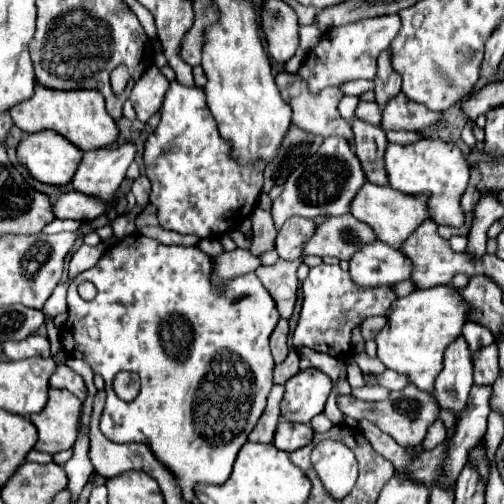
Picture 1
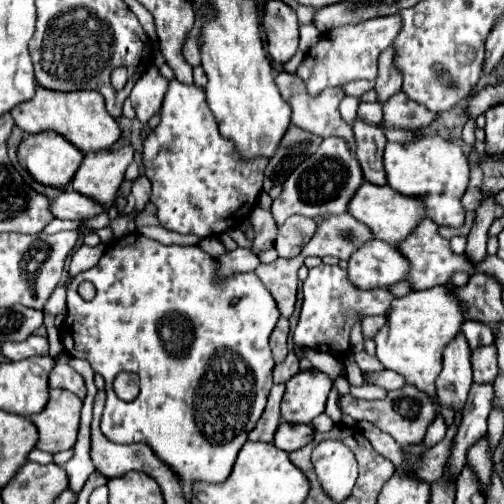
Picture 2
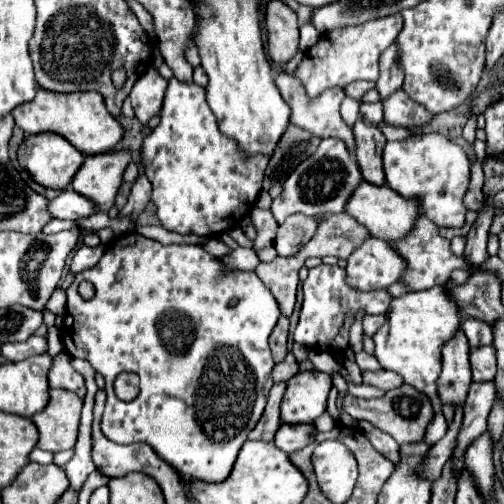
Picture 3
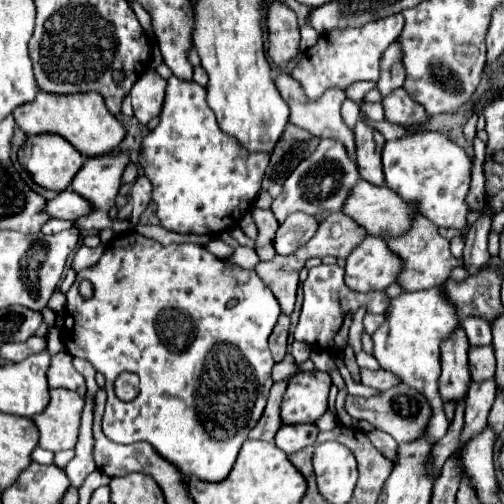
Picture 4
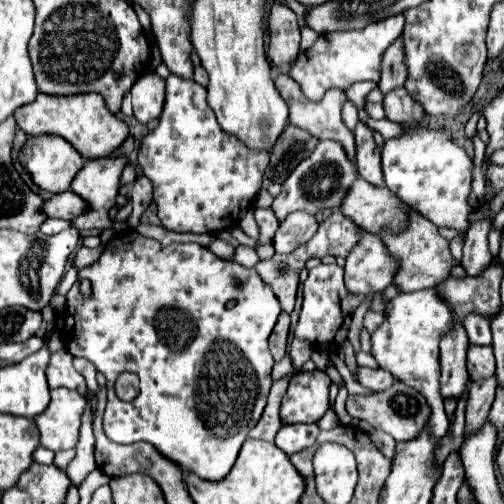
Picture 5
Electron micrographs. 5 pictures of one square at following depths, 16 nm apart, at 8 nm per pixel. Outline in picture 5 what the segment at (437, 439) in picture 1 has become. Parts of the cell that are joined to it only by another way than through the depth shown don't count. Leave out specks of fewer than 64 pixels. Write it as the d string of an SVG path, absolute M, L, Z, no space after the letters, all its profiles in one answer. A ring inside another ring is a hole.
M416 290L408 294L398 294L386 304L384 322L370 334L372 350L370 354L378 362L378 368L390 372L396 380L416 388L424 394L432 414L430 426L432 434L442 438L448 430L448 416L444 412L444 402L440 394L440 364L438 364L438 344L440 336L448 332L454 324L454 312L444 304L444 300L436 294L436 290Z

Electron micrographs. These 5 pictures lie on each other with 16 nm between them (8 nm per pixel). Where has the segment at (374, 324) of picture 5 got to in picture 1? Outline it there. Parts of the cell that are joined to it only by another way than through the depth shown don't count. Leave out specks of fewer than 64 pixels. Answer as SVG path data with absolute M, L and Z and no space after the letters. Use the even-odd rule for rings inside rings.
M370 316L362 320L362 336L364 340L374 340L376 332L380 332L380 328L386 324L384 316Z

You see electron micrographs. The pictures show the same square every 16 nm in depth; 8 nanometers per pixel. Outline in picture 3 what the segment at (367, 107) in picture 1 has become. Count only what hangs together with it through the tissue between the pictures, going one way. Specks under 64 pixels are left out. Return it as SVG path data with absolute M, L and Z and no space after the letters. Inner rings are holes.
M360 104L360 114L364 116L366 122L380 122L384 118L382 114L382 104Z

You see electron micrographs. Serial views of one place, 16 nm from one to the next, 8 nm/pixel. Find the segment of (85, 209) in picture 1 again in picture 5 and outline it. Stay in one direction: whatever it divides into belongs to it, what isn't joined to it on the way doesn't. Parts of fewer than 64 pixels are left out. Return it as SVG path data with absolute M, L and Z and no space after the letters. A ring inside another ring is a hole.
M66 190L62 194L54 194L52 198L44 200L42 212L48 218L72 220L72 216L78 216L80 212L84 212L84 202L72 190Z

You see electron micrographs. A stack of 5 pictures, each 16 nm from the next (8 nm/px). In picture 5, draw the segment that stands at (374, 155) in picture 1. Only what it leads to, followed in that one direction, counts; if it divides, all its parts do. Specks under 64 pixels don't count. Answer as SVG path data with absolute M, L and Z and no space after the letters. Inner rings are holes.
M358 122L354 136L356 136L356 168L360 178L364 178L366 182L374 186L384 186L382 168L380 168L380 152L376 148L374 130Z

